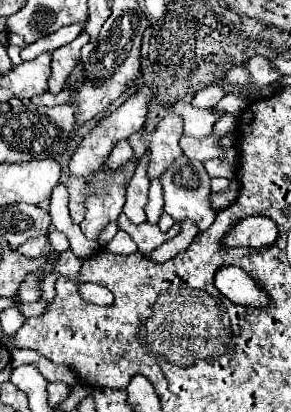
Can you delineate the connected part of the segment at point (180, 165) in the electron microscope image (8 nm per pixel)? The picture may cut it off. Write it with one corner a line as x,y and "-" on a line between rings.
185,156
177,158
163,174
161,174
161,184
163,184
163,198
165,198
165,212
175,218
175,222
181,222
185,218
193,220
199,230
205,230
213,224
215,220
215,206
211,202
211,178
205,174
205,166
197,160
187,160

